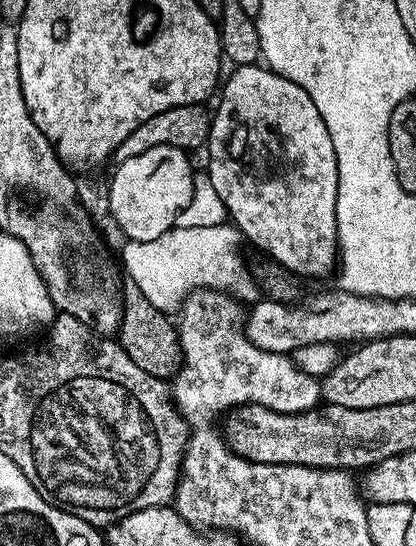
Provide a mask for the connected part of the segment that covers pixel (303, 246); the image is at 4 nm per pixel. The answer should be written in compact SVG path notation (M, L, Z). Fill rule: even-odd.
M263 64L237 65L231 71L228 82L226 77L218 93L220 106L212 113L206 174L225 204L231 224L240 230L247 244L249 241L254 248L261 249L268 259L297 278L324 277L338 265L338 159L333 154L330 135L325 133L322 119L317 115L314 99L298 83L290 83L290 79Z

